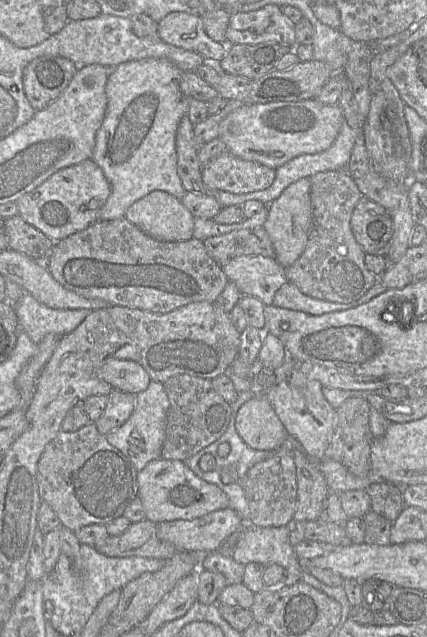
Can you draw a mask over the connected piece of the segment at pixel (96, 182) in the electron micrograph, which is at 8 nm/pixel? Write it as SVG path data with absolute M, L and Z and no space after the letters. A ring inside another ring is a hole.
M86 159L62 168L34 190L17 200L19 214L53 241L59 241L80 232L98 221L98 214L111 193L111 186L102 169Z

